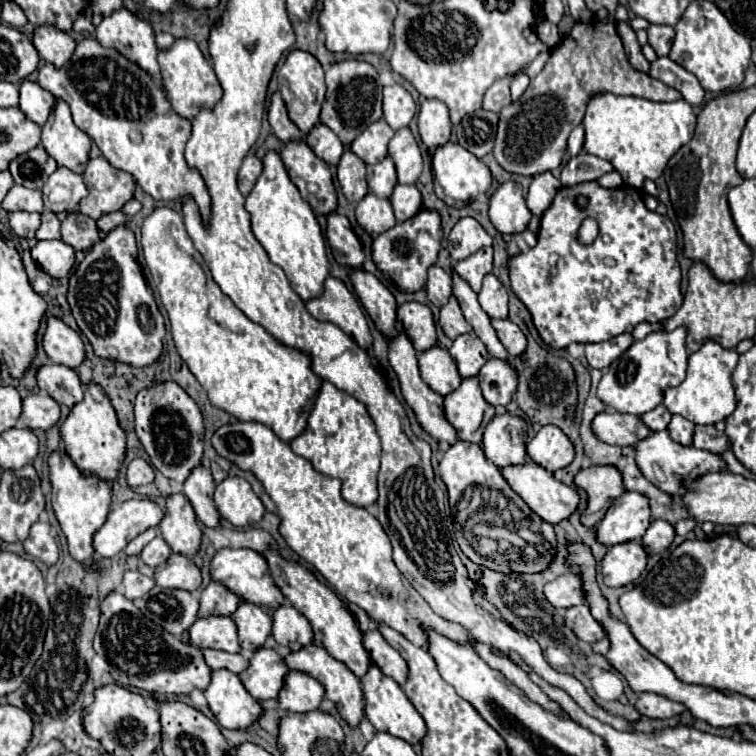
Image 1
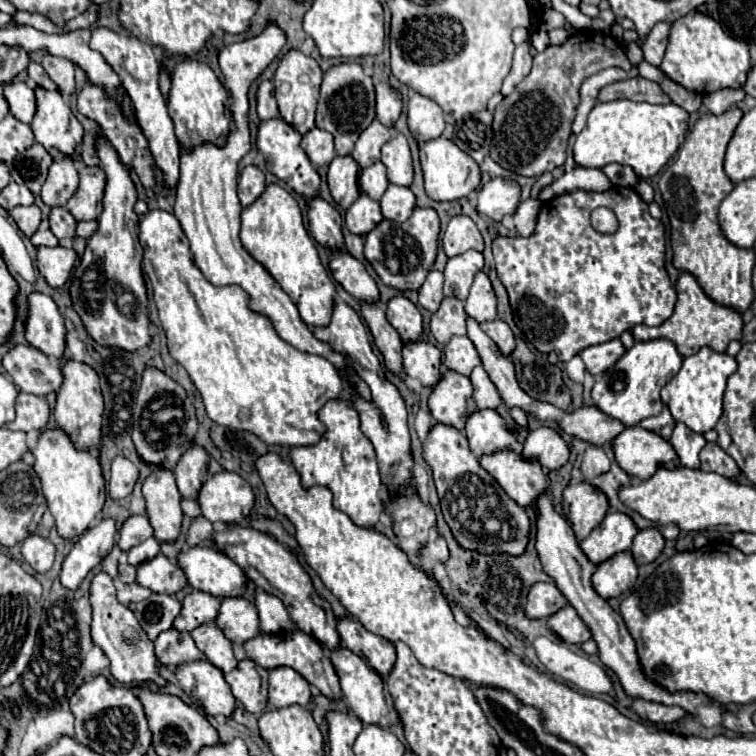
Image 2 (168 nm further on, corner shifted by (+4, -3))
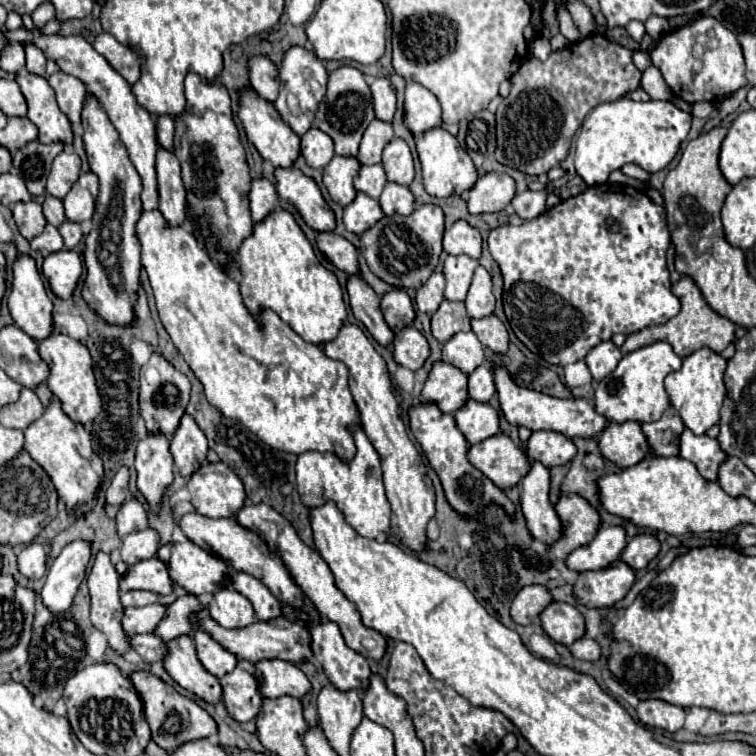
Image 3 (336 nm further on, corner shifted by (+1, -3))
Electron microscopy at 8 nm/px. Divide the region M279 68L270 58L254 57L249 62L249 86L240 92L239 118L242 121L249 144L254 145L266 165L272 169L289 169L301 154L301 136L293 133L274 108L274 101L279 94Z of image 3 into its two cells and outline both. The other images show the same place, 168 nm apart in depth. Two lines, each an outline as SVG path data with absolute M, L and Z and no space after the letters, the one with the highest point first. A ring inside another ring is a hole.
M254 57L249 62L249 88L252 88L258 97L274 103L279 94L279 68L270 58Z
M247 87L241 90L239 103L238 115L247 139L249 139L249 144L254 145L266 165L270 166L270 163L272 163L272 169L289 169L290 166L293 166L293 163L301 154L301 136L293 133L292 129L284 124L284 120L276 111L274 105L258 97L252 88Z

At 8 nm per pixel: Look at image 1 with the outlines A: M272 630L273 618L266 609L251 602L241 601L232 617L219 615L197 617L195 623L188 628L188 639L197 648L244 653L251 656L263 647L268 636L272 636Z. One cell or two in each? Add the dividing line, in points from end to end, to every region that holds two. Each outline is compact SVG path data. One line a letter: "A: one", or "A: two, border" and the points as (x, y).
A: two, border (232, 617), (236, 625), (238, 644), (242, 652)

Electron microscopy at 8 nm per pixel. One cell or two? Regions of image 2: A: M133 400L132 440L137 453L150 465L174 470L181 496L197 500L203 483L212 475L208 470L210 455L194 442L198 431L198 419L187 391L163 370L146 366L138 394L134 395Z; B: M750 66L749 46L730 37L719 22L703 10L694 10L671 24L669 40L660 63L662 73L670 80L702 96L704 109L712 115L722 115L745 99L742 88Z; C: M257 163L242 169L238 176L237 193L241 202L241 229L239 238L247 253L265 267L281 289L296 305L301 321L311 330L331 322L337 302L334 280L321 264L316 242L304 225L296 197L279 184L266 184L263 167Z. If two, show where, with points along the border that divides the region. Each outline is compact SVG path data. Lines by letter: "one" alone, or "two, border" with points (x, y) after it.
A: two, border (194, 442), (178, 458), (174, 469)
B: two, border (741, 88), (720, 88), (702, 96)
C: two, border (268, 186), (251, 204), (242, 208)

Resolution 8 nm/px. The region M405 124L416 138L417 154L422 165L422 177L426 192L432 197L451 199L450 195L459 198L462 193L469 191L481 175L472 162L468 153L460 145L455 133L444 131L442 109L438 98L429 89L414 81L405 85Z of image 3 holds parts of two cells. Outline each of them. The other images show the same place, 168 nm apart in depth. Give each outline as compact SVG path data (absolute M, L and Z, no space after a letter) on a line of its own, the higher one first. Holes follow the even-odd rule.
M414 81L405 85L405 124L416 139L430 129L444 126L438 98Z
M444 126L430 129L424 135L417 138L417 154L422 165L422 177L426 192L432 197L451 199L450 195L459 198L462 193L469 191L481 175L478 168L472 162L468 153L460 145L455 133L444 131Z

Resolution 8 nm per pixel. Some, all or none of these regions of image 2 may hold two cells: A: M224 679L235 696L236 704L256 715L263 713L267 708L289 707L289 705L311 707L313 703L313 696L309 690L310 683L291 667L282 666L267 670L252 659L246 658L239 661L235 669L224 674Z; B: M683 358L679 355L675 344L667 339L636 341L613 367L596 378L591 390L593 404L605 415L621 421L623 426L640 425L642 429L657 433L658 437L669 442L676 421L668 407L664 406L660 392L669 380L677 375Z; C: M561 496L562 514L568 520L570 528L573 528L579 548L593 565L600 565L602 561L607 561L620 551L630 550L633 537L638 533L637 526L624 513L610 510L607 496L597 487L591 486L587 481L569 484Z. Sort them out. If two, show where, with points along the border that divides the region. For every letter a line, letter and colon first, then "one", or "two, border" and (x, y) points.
A: two, border (268, 670), (267, 689), (267, 707)
B: two, border (663, 405), (657, 414), (647, 416), (638, 424)
C: two, border (609, 509), (592, 531), (584, 539), (578, 541)

